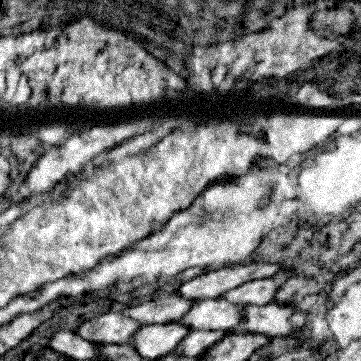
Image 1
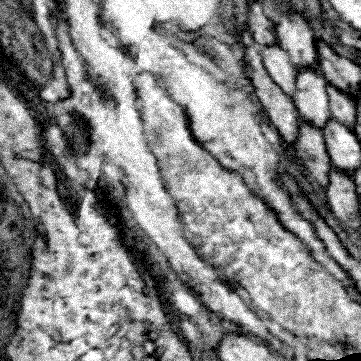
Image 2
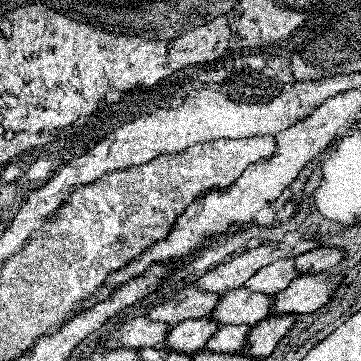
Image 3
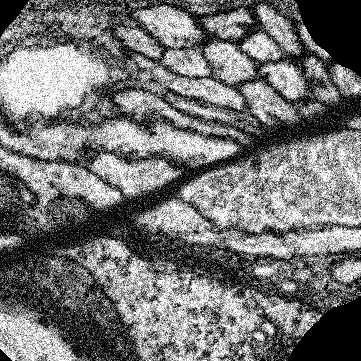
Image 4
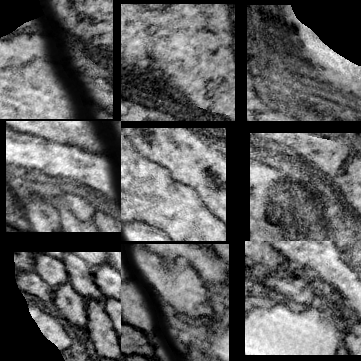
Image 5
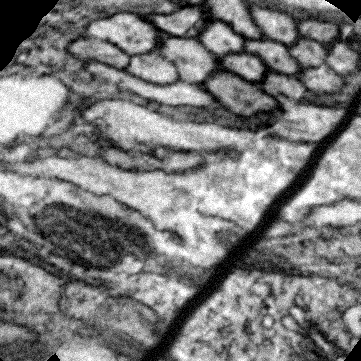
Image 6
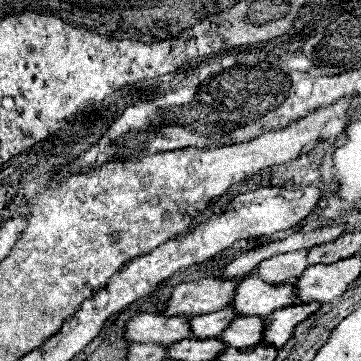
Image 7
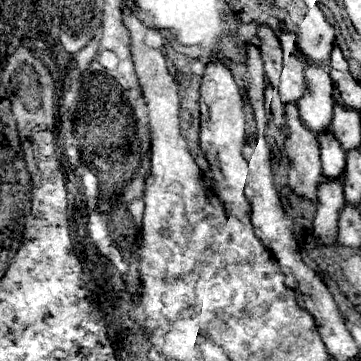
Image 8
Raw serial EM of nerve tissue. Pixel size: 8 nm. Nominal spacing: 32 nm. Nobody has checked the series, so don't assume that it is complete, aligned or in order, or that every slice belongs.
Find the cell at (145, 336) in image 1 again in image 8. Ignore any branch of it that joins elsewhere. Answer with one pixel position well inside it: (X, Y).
(333, 163)

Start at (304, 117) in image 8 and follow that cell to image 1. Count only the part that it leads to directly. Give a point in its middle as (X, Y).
(218, 314)

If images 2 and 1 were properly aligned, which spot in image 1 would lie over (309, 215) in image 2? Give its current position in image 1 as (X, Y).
(106, 289)

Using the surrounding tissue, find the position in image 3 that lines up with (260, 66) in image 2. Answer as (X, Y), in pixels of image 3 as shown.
(271, 260)

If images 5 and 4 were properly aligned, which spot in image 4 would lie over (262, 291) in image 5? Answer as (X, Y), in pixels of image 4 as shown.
(76, 121)

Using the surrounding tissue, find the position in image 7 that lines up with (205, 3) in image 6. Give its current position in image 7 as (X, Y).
(273, 354)

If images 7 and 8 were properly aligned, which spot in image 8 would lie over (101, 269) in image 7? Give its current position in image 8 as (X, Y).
(257, 258)

